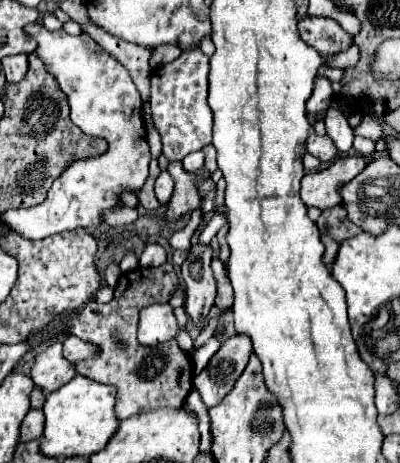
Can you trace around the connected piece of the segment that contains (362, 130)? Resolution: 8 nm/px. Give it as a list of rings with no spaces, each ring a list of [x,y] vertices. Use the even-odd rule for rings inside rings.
[[[376,102],[373,106],[374,114],[366,114],[362,118],[362,122],[354,128],[356,136],[366,136],[370,140],[378,140],[382,136],[382,126],[380,126],[380,116],[384,114],[384,106],[380,102]]]

